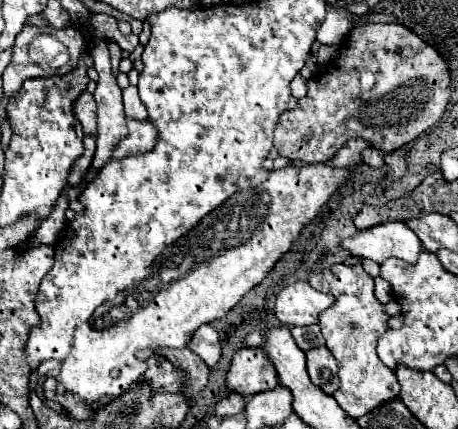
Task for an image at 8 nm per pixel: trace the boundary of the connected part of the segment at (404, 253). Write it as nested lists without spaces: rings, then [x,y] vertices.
[[[405,221],[385,223],[371,227],[369,231],[359,231],[357,235],[343,239],[341,245],[351,255],[371,259],[379,265],[389,257],[401,259],[405,263],[417,263],[417,257],[423,251],[421,239],[409,229]]]

